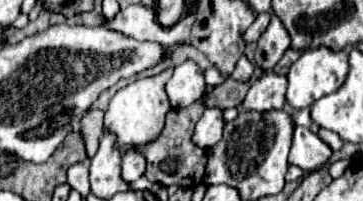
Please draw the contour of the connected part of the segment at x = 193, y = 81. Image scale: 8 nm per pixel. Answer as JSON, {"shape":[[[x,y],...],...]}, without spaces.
{"shape":[[[184,61],[174,67],[174,75],[166,83],[166,93],[172,107],[188,107],[206,93],[206,83],[200,67],[194,61]]]}

